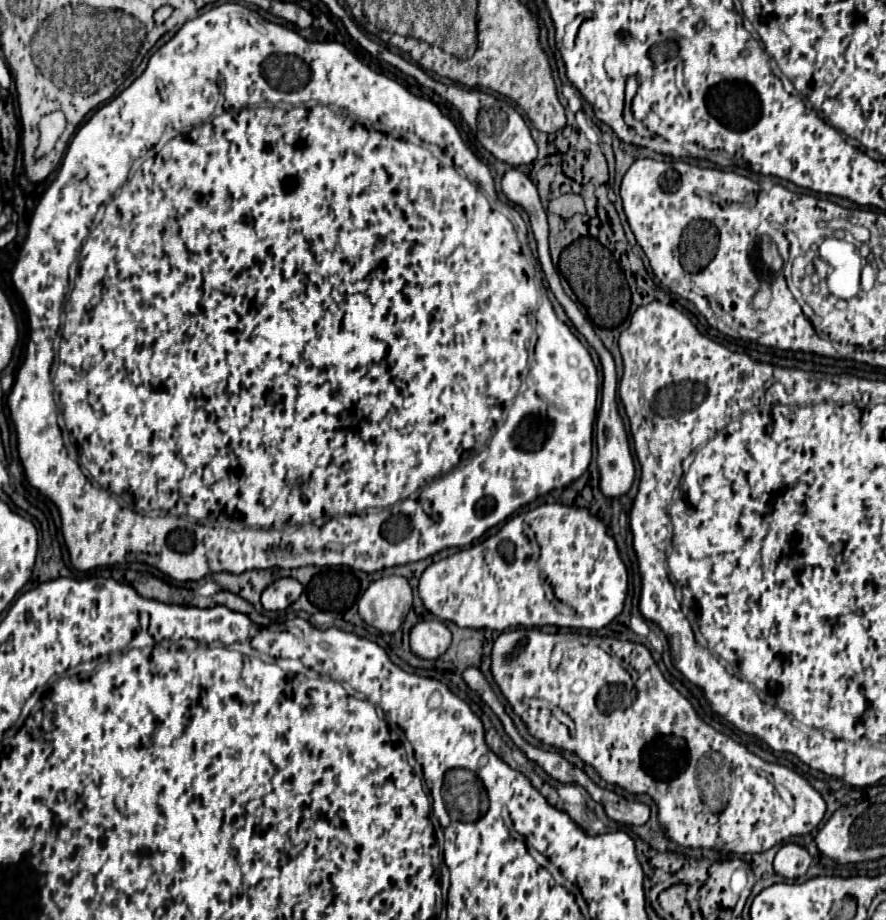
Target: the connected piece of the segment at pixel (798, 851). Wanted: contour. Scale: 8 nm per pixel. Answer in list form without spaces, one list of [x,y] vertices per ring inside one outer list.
[[[785,844],[777,852],[773,868],[775,868],[775,874],[789,878],[789,880],[795,880],[807,872],[811,862],[813,862],[813,858],[809,856],[809,852],[803,846]]]

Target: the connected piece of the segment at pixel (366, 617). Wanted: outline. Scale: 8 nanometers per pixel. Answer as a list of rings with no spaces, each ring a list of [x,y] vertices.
[[[403,576],[375,580],[359,600],[359,616],[363,622],[383,634],[393,634],[405,622],[411,610],[411,586]]]

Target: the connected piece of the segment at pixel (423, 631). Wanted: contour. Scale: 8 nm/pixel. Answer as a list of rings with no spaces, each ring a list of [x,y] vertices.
[[[441,620],[419,622],[411,630],[411,650],[419,658],[435,660],[445,654],[451,644],[451,632]]]

